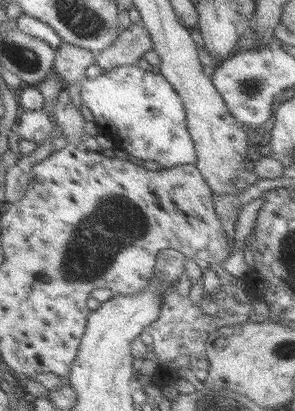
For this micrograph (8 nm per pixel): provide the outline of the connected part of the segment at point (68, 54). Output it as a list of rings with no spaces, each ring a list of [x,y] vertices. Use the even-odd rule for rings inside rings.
[[[61,43],[54,52],[52,72],[65,86],[79,83],[84,79],[84,71],[93,64],[93,57],[88,50]]]

